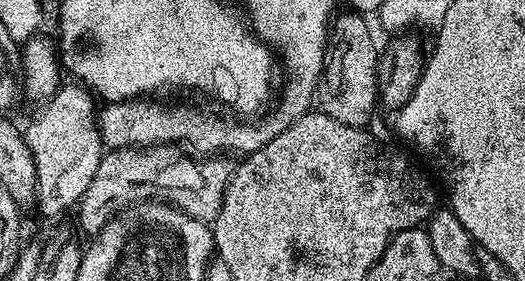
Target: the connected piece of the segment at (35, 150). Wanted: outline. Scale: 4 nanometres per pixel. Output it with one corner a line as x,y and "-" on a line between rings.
64,83
40,107
40,114
23,130
23,135
37,171
35,204
42,216
56,217
79,202
86,187
90,187
90,179
94,179
94,171
98,171
102,156
98,105
83,85

